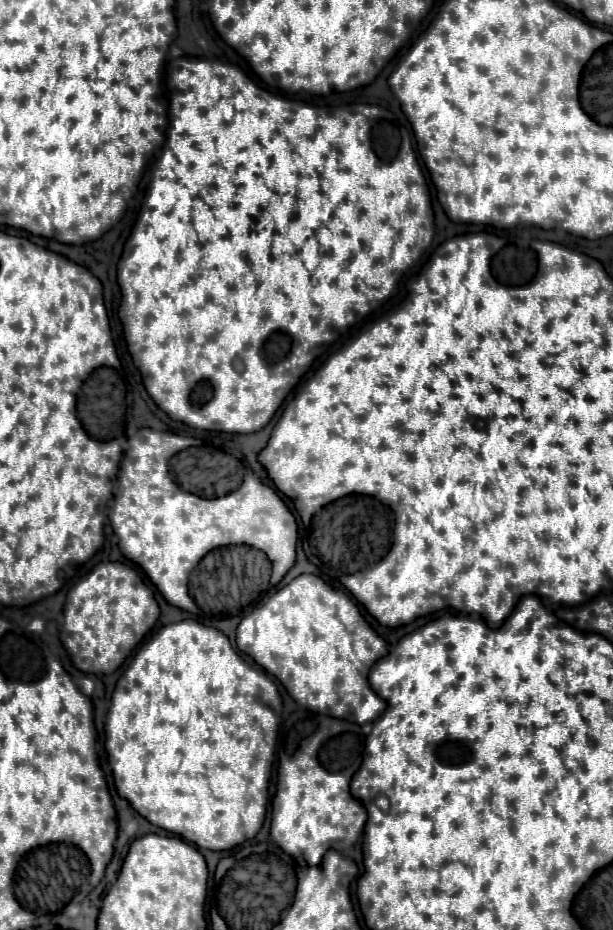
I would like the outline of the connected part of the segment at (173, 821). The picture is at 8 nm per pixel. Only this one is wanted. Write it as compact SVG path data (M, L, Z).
M184 620L178 624L168 624L160 628L156 634L152 634L138 652L134 654L128 670L118 678L114 694L112 694L112 704L106 714L106 754L108 754L108 764L114 774L114 784L118 794L130 802L130 806L144 816L150 824L178 834L184 840L196 844L198 848L204 850L230 850L246 840L252 840L258 830L264 824L266 816L266 802L268 802L268 776L270 776L270 766L274 762L275 743L280 724L280 712L282 712L282 700L278 694L276 684L270 680L270 676L258 668L256 664L250 664L244 660L228 642L228 638L216 630L202 626L194 620Z

